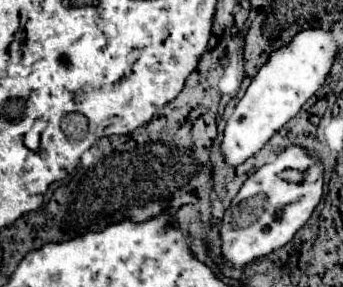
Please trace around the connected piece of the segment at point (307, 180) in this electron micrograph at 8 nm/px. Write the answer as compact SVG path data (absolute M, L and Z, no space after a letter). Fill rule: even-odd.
M287 147L275 161L259 167L241 187L223 215L219 237L221 257L229 267L243 267L265 257L283 245L309 221L313 209L323 197L323 167L301 147ZM289 169L299 171L297 183L289 181Z

